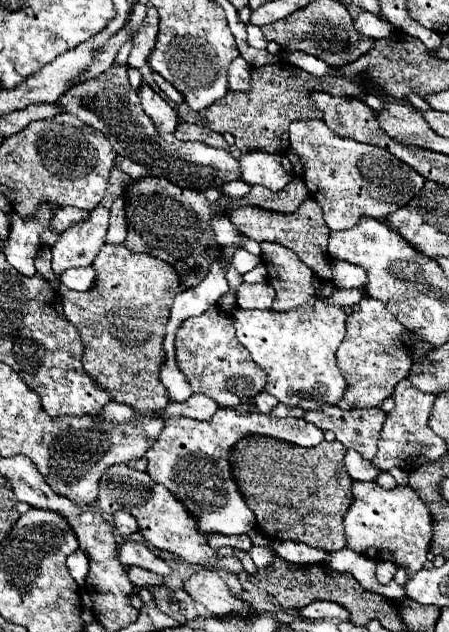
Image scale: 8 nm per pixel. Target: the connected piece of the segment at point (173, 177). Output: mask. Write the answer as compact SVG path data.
M113 64L97 78L69 88L57 104L61 106L61 112L69 112L91 128L103 132L119 156L143 164L153 176L165 178L181 188L203 192L207 188L221 188L231 180L239 180L241 172L237 154L223 148L211 148L203 142L181 142L173 134L159 134L143 112L141 100L127 80L127 68L121 64Z

